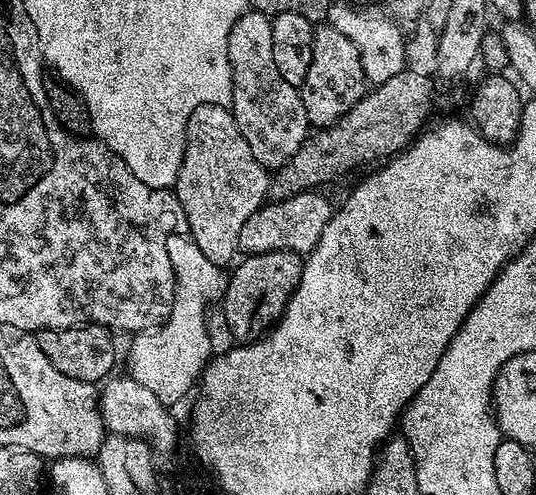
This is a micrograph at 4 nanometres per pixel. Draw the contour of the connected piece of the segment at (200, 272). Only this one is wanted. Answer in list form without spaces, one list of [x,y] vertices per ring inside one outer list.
[[[176,232],[170,235],[166,240],[166,251],[169,253],[170,263],[174,266],[175,276],[175,294],[173,308],[170,309],[170,315],[166,321],[155,330],[146,330],[136,333],[129,346],[127,354],[127,370],[128,375],[137,380],[139,384],[148,388],[149,392],[153,393],[163,406],[168,408],[175,407],[181,398],[188,394],[189,390],[193,390],[203,367],[212,355],[210,338],[209,338],[209,323],[207,324],[207,306],[209,300],[215,301],[222,295],[222,290],[225,285],[224,271],[211,260],[206,259],[204,252],[198,248],[195,241],[188,235],[181,235],[181,232]]]

